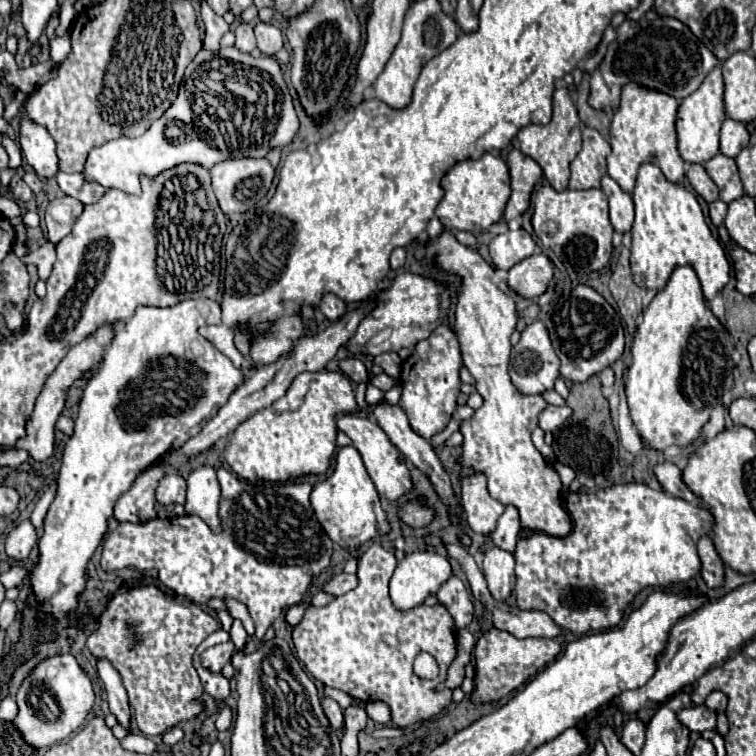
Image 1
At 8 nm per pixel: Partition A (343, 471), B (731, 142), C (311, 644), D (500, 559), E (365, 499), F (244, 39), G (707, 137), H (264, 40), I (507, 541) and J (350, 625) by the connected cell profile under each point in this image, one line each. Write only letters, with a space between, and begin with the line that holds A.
A E
B
C J
D
F
G
H
I

